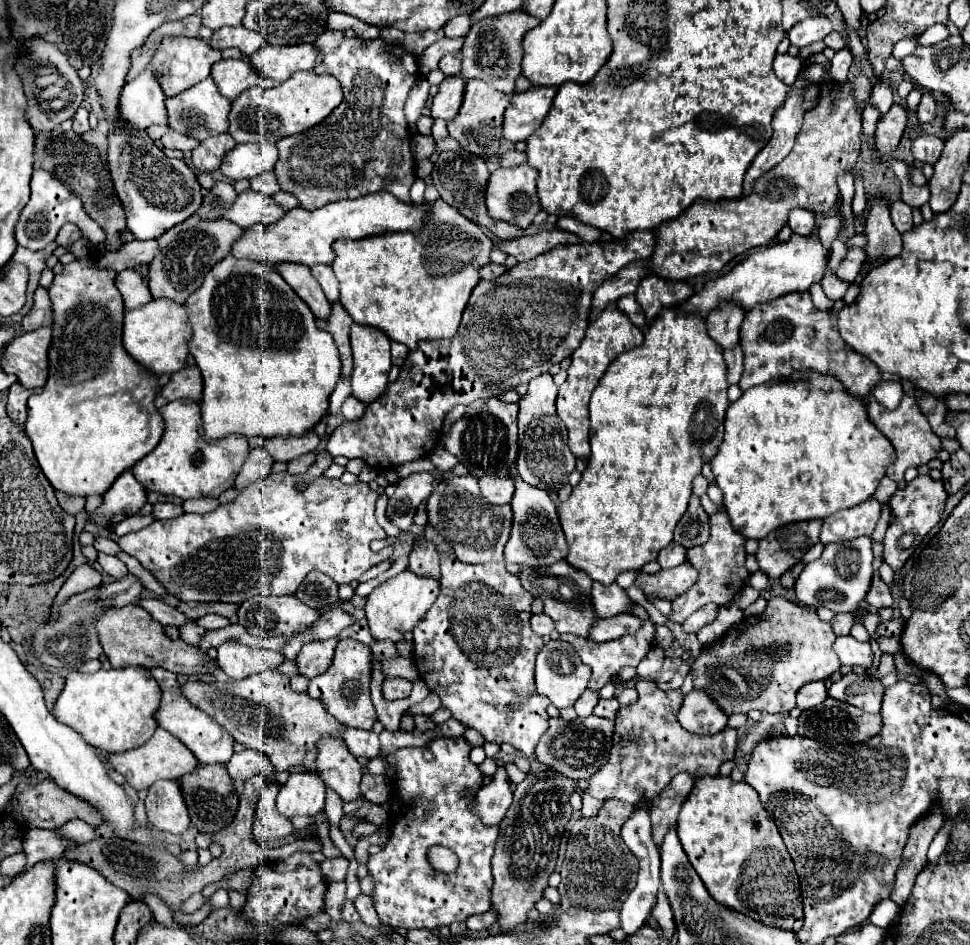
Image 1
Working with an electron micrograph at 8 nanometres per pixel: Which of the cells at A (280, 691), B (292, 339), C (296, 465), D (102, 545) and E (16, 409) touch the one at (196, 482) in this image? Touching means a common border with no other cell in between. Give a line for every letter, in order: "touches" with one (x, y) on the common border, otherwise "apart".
A: apart
B: touches (219, 438)
C: apart
D: apart
E: apart

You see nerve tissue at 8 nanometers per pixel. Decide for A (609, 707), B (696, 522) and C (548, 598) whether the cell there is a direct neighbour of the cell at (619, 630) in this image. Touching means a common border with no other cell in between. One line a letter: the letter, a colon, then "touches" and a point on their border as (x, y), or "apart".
A: apart
B: apart
C: touches (592, 627)

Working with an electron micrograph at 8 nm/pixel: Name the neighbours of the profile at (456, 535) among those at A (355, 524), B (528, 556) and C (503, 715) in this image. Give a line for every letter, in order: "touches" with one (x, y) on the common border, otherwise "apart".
A: apart
B: touches (510, 529)
C: touches (456, 553)

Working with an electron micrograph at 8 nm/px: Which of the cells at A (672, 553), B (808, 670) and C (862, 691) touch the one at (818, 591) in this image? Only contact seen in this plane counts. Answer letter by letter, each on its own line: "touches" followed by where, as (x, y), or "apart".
A: apart
B: touches (805, 606)
C: apart

